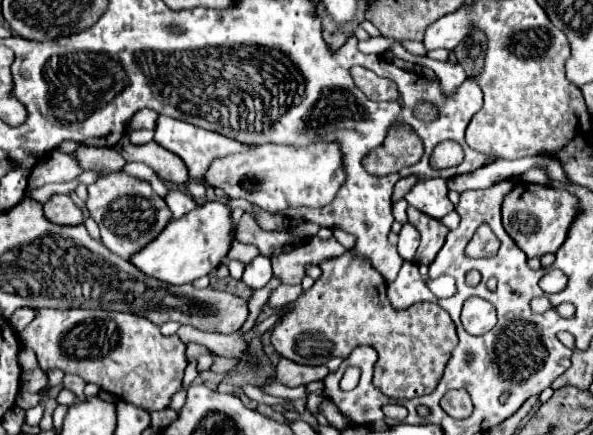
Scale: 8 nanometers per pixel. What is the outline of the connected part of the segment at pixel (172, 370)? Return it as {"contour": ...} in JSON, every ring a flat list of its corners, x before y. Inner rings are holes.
{"contour":[[40,309,36,321,22,331,24,347,36,353,40,369,60,369,96,383,104,391,148,411,162,411,182,389,186,345,176,337,164,337,160,328,134,313,100,313,100,309]]}

